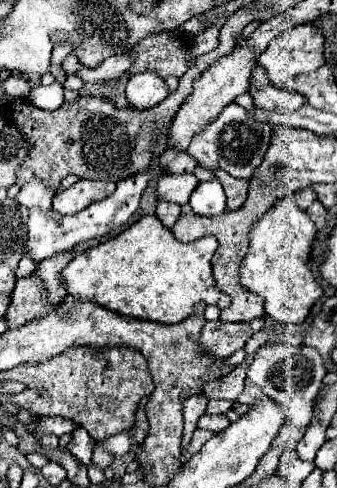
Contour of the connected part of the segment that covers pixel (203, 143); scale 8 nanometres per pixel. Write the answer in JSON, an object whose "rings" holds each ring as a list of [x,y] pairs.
{"rings":[[[230,103],[224,107],[224,111],[218,115],[214,123],[208,123],[200,133],[192,137],[192,143],[186,149],[186,153],[192,159],[196,159],[198,165],[204,169],[220,169],[226,159],[226,169],[224,169],[226,173],[238,179],[250,179],[254,169],[262,163],[264,151],[268,149],[270,143],[270,133],[272,133],[270,125],[262,125],[250,119],[244,107]]]}

